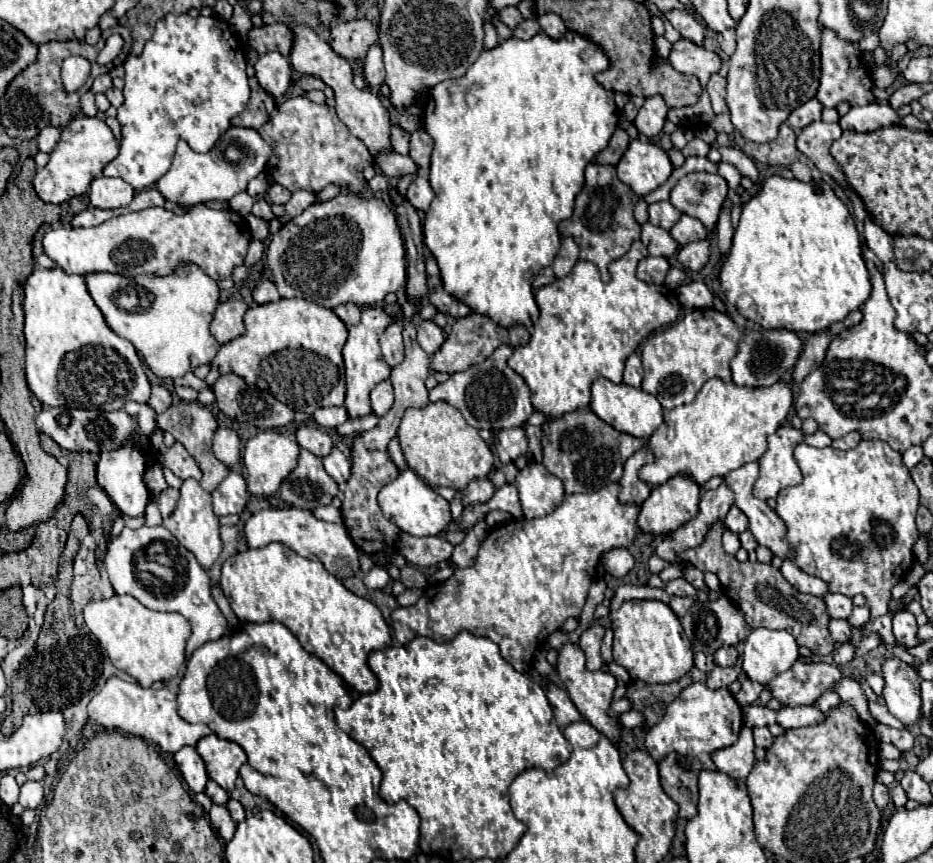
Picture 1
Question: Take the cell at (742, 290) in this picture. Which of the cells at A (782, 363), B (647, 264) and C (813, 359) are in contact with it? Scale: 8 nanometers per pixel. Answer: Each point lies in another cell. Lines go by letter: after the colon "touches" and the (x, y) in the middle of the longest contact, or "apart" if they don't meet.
A: touches (781, 328)
B: apart
C: touches (817, 332)

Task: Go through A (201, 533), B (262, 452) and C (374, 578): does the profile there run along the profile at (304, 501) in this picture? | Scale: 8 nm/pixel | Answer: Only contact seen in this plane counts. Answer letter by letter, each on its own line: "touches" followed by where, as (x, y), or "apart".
A: apart
B: touches (290, 472)
C: apart

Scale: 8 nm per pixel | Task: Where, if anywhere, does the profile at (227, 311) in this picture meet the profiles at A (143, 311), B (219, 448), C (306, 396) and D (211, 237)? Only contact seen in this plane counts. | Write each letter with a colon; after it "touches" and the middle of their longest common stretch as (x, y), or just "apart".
A: touches (210, 330)
B: apart
C: touches (241, 333)
D: apart

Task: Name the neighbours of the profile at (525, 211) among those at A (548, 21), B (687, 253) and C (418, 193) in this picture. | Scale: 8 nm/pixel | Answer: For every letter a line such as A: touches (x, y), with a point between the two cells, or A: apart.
A: touches (552, 37)
B: apart
C: touches (432, 191)

